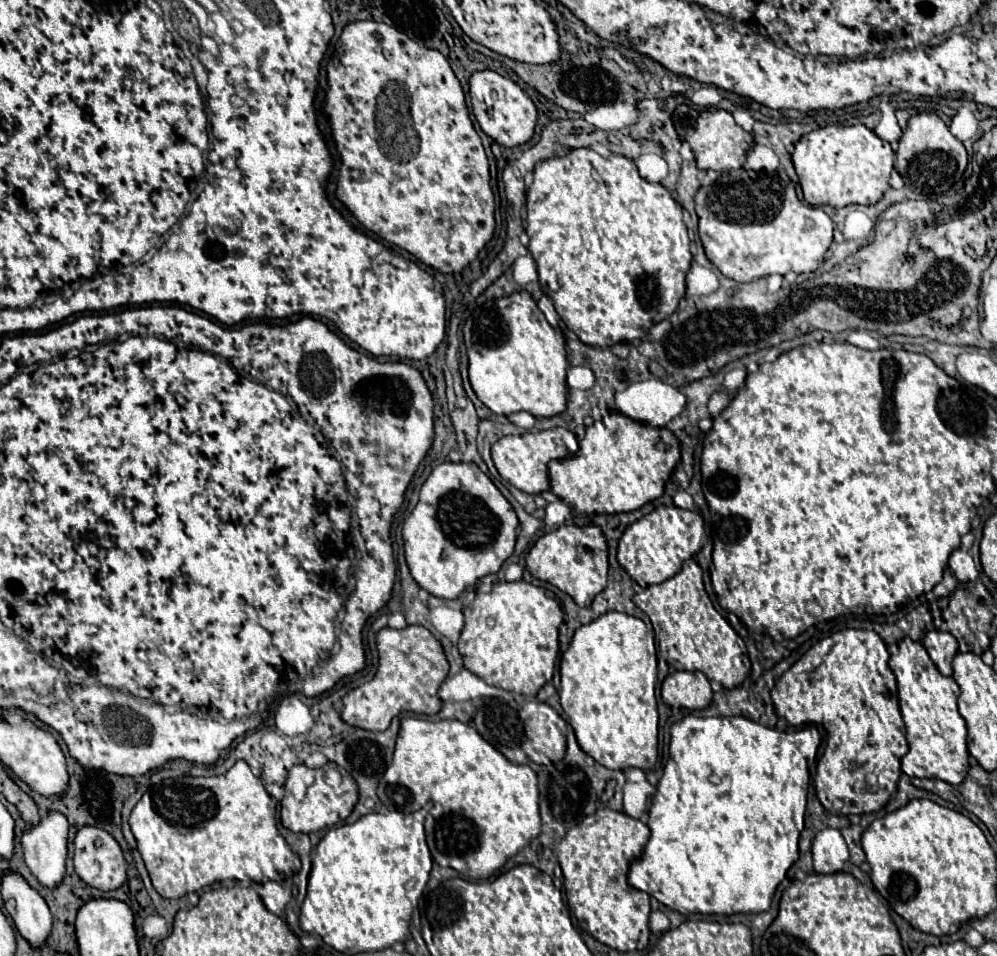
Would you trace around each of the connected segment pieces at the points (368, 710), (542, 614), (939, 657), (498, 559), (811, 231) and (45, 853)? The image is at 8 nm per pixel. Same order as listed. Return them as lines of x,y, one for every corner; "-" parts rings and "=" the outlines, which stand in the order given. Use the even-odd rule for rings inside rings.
407,626
403,630
383,628
377,632
379,668
371,682
347,692
343,696
341,720
363,730
385,730
391,718
401,712
415,712
433,716
441,710
437,690
449,672
449,662
439,640
425,626
=
499,582
491,592
479,594
463,610
465,628
457,642
457,650
463,658
463,666
475,676
481,676
489,686
503,688
527,698
535,698
541,686
553,677
553,670
559,656
559,624
563,622
563,608
557,597
549,590
533,586
529,582
=
931,630
925,634
923,638
923,644
933,660
933,664
937,666
937,670
943,674
943,676
951,676
953,670
951,670
951,662
959,650
957,646
957,640
955,636
951,636
949,632
941,632
941,630
=
443,462
419,492
419,502
403,524
403,550
409,572
419,588
445,600
457,598
467,586
493,574
513,554
519,520
477,464
=
745,168
721,174
711,186
699,188
695,196
695,210
699,216
699,238
705,248
705,256
723,276
737,282
751,282
771,274
785,276
787,272
815,272
833,242
833,220
821,208
805,206
799,200
787,174
771,176
=
49,812
37,826
27,828
21,838
29,870
49,890
57,888
65,878
67,830
65,816

